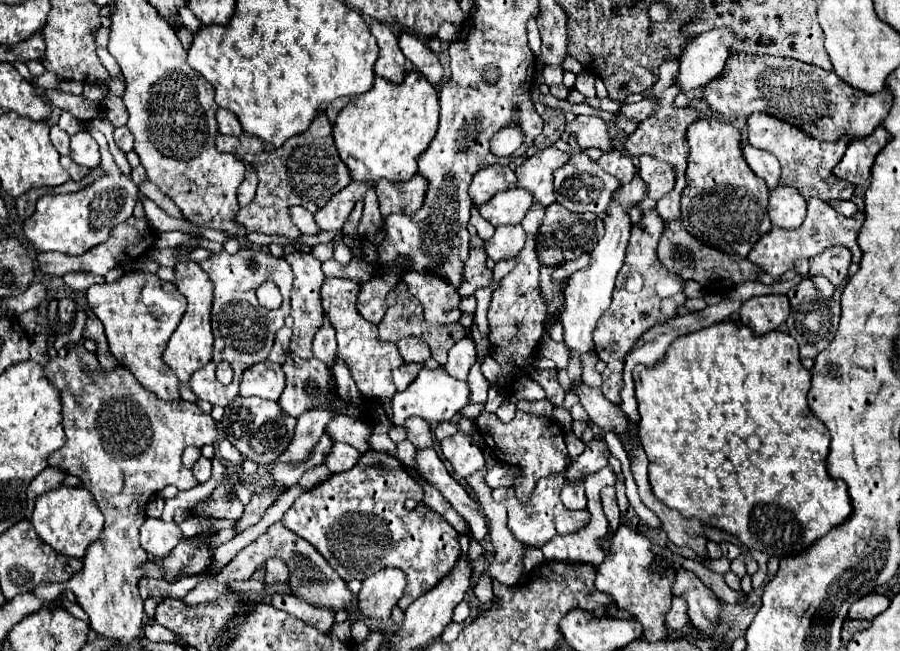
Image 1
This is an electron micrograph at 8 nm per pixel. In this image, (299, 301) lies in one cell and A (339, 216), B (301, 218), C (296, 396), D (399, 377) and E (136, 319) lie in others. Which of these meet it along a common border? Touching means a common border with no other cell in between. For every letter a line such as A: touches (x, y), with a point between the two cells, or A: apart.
A: apart
B: apart
C: touches (300, 356)
D: apart
E: apart

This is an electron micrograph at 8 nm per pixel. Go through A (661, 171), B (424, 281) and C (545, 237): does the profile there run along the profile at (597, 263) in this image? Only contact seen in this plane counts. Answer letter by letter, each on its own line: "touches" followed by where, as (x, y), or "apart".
A: touches (645, 183)
B: apart
C: touches (601, 236)

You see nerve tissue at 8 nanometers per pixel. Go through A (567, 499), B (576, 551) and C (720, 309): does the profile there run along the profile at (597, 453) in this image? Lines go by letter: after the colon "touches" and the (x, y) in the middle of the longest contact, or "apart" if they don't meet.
A: touches (574, 483)
B: touches (595, 472)
C: apart

